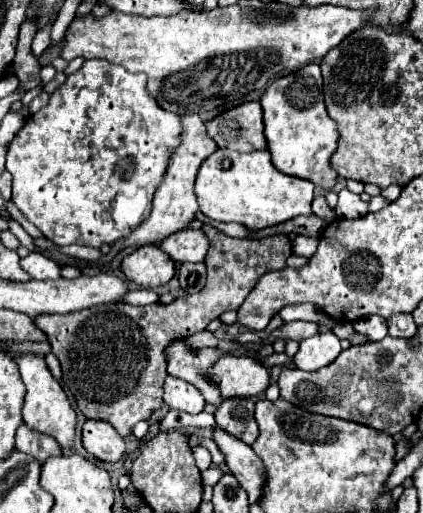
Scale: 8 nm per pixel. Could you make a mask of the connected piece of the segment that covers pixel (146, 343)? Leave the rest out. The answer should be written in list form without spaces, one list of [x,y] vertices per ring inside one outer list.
[[[203,225],[203,233],[211,241],[209,253],[205,257],[207,265],[207,283],[195,295],[183,295],[177,301],[163,305],[151,303],[145,307],[123,305],[123,303],[107,303],[101,307],[91,307],[85,311],[75,311],[73,315],[39,315],[35,317],[35,325],[47,335],[51,343],[51,353],[59,359],[63,369],[63,383],[75,397],[77,407],[87,419],[103,419],[111,423],[121,437],[131,435],[131,429],[139,421],[147,421],[153,411],[163,405],[163,383],[167,377],[167,347],[175,339],[189,337],[193,333],[203,331],[213,319],[223,315],[225,311],[237,311],[245,301],[249,291],[255,287],[257,279],[267,271],[277,271],[285,267],[291,251],[291,239],[287,235],[271,235],[261,241],[249,239],[233,239],[223,235],[211,225]]]

